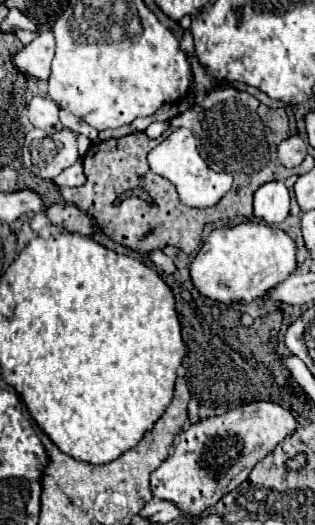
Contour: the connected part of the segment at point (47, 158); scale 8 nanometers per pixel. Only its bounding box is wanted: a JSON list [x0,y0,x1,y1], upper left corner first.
[23,128,77,180]

